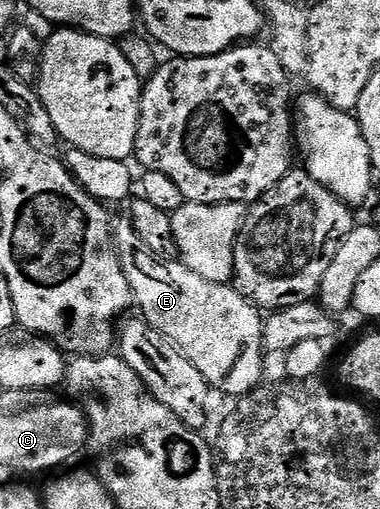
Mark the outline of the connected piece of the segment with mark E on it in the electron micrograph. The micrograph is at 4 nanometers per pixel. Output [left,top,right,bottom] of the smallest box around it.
[112,220,263,400]

